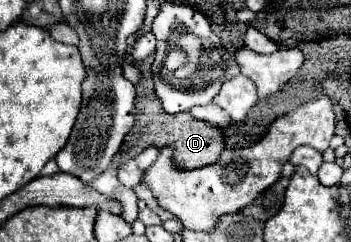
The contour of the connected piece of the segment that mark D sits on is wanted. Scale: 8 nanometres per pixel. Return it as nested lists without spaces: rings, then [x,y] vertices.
[[[147,57],[145,61],[139,63],[139,71],[141,71],[141,81],[135,85],[137,87],[137,99],[135,99],[135,125],[131,127],[131,131],[125,135],[125,141],[115,157],[115,165],[125,163],[133,157],[137,157],[137,153],[145,151],[147,147],[157,147],[157,149],[165,149],[171,147],[175,151],[173,163],[179,169],[197,169],[197,167],[205,167],[211,165],[219,159],[221,151],[225,149],[225,141],[223,135],[217,127],[205,123],[205,121],[197,121],[193,119],[189,113],[177,113],[177,115],[169,115],[163,109],[151,109],[149,101],[145,101],[145,97],[153,95],[153,79],[151,79],[151,63],[153,57]]]

